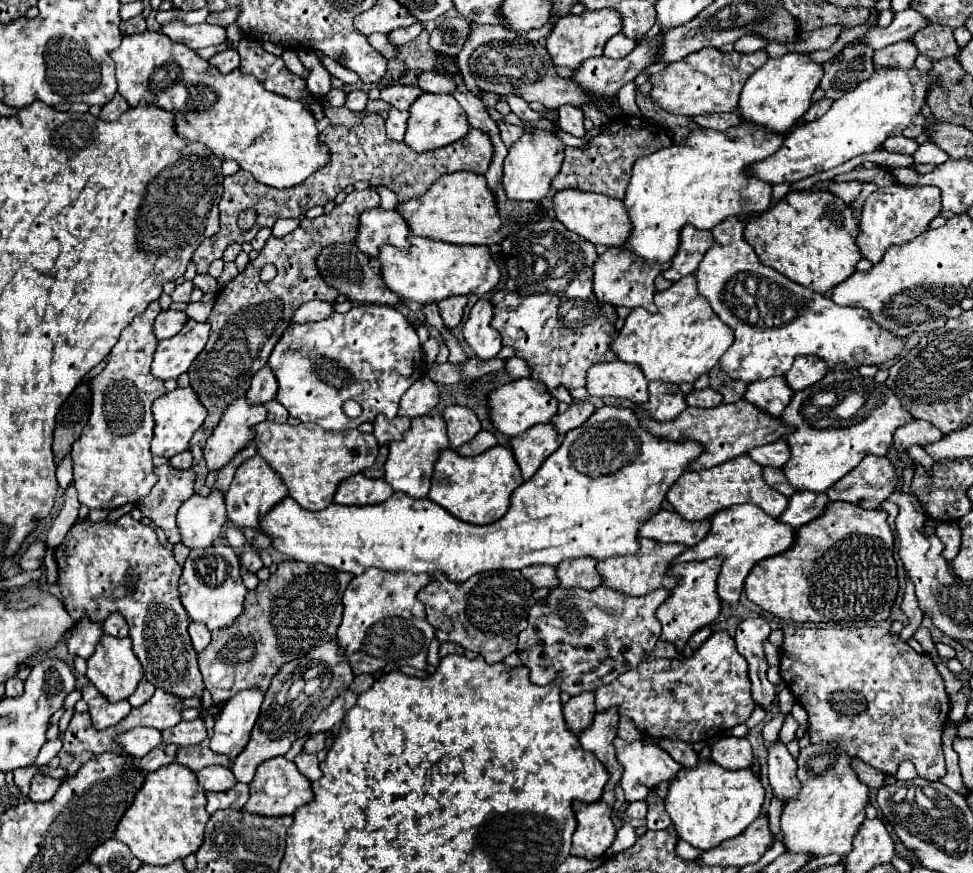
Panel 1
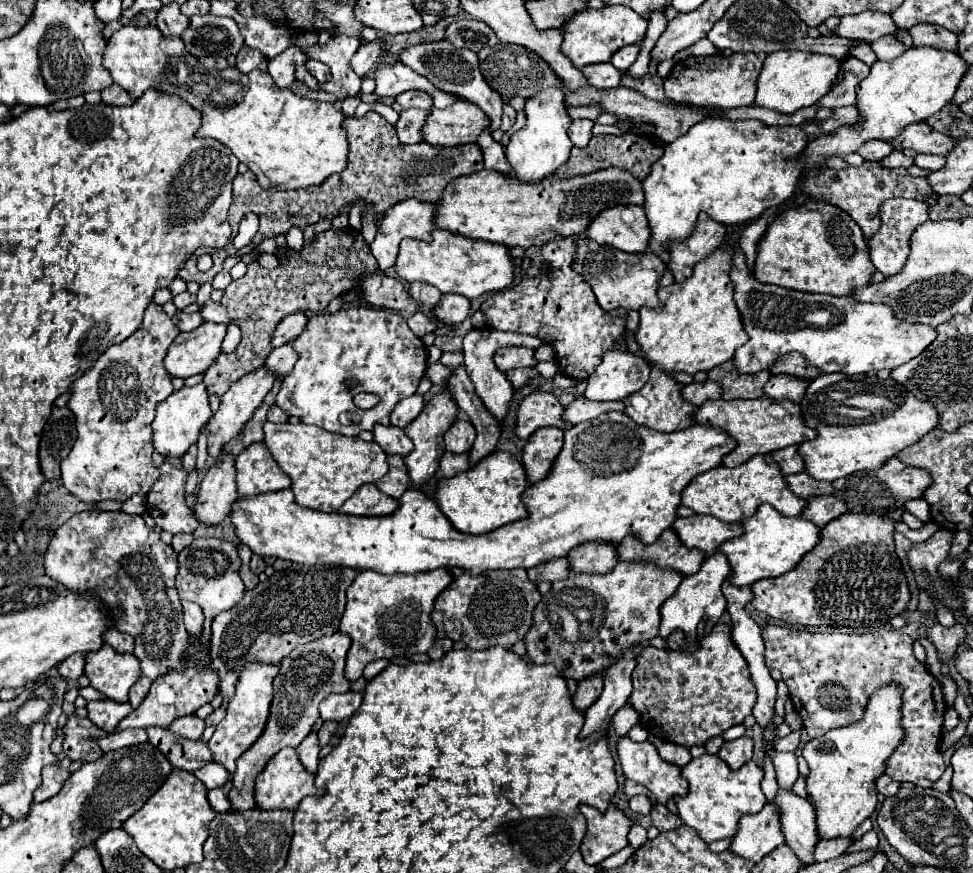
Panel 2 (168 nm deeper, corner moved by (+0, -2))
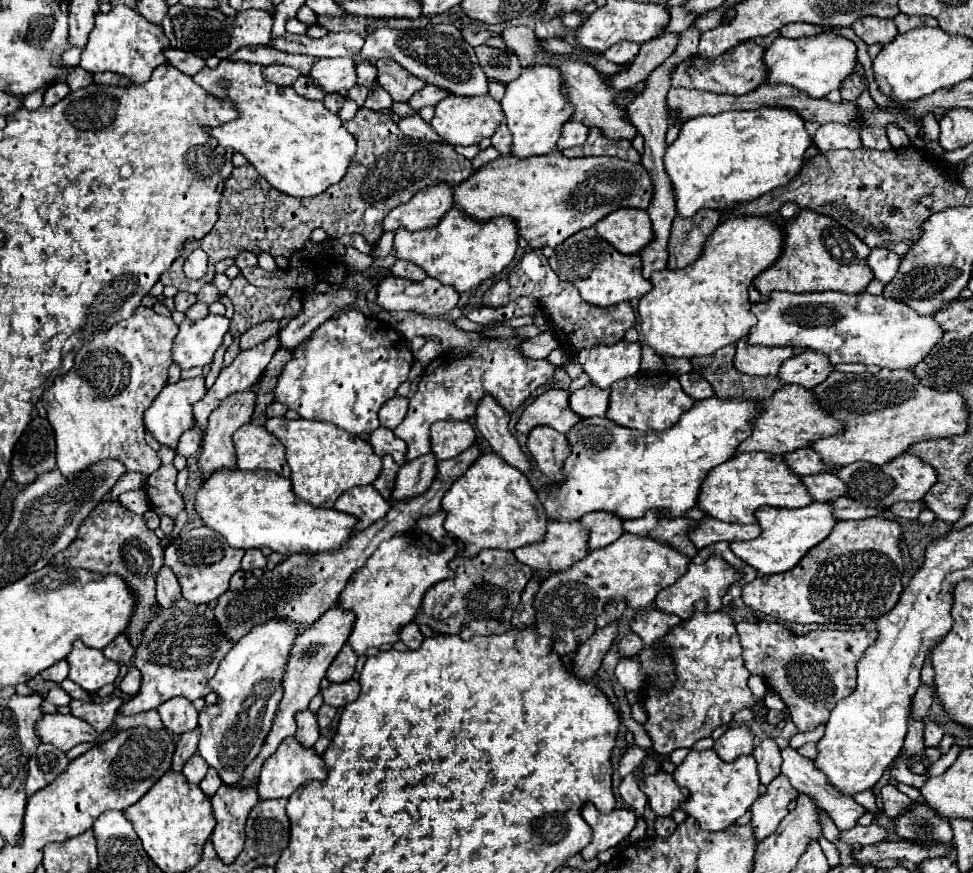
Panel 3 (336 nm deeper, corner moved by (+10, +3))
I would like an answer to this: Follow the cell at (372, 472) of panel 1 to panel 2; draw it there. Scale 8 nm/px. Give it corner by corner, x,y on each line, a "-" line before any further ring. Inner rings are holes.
388,455
390,471
376,483
380,491
390,495
392,499
400,499
400,495
408,489
408,469
404,467
404,461
400,455

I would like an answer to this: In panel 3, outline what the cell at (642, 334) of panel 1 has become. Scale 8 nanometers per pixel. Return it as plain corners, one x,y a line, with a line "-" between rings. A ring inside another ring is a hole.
746,216
746,218
728,218
722,222
706,240
702,254
698,260
688,264
682,270
662,270
654,272
650,282
652,290
640,298
638,316
640,328
644,334
644,342
660,356
660,358
694,358
694,356
710,356
716,350
738,342
748,330
754,326
756,318
748,312
748,286
750,282
766,270
782,250
782,230
762,216

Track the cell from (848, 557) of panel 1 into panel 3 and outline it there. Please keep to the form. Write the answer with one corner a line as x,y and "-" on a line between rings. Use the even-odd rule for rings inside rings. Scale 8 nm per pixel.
882,516
862,518
862,520
838,520
830,532
830,538
824,538
814,546
794,570
786,574
758,576
742,588
742,600
752,610
764,612
778,620
798,622
798,624
836,624
838,630
876,630
878,618
888,614
902,594
902,574
904,564
900,556
898,542
902,538
900,524

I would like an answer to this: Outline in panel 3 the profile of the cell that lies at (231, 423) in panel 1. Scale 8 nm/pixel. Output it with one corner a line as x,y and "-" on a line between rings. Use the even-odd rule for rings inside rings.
276,334
260,346
240,352
238,358
220,372
220,376
216,378
214,386
206,392
206,396
194,404
194,420
196,420
196,426
202,428
202,432
208,426
210,412
224,398
228,398
234,392
246,392
258,382
258,378
262,376
262,372
266,370
268,362
272,360
278,348
280,346
278,346
278,334

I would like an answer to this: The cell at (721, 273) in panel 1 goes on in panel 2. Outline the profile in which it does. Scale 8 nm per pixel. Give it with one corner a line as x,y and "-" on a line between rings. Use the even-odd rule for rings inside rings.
736,251
732,265
734,301
742,315
742,323
750,341
736,355
736,367
742,373
758,373
768,369
780,355
798,351
822,373
868,373
878,369
896,369
898,365
920,355
934,339
936,329
922,323
896,319
888,305
860,303
852,295
832,297
818,293
800,293
776,285
758,283
750,277
744,253

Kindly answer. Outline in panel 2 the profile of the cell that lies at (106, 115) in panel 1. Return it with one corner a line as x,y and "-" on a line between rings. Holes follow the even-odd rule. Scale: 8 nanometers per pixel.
112,83
112,87
106,87
102,91
102,101
106,105
132,105
134,103
134,99
128,95
128,91
124,91
116,83

